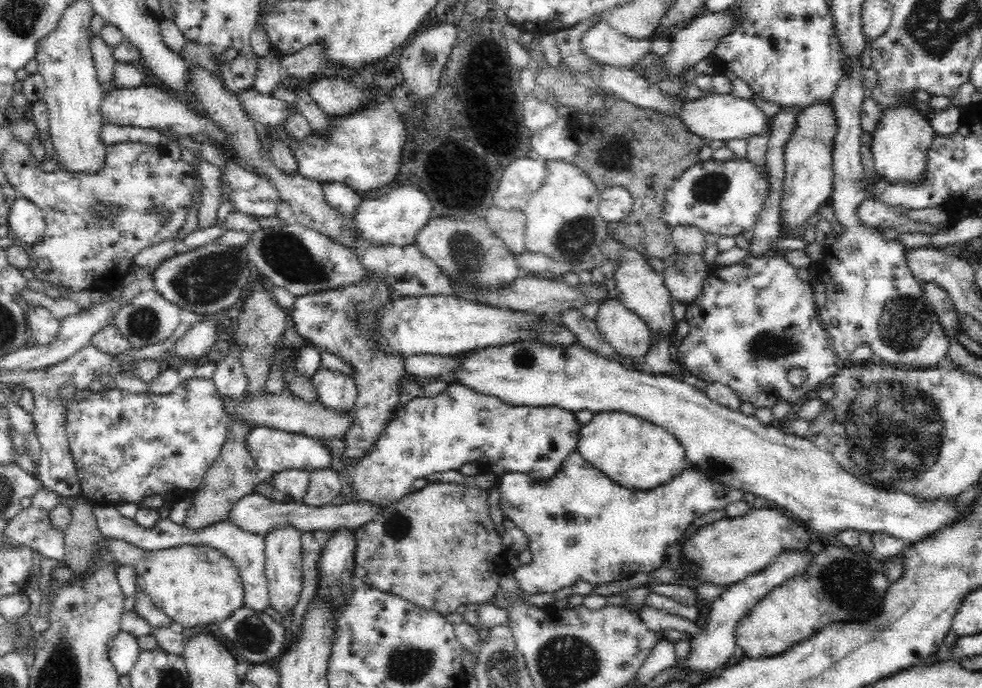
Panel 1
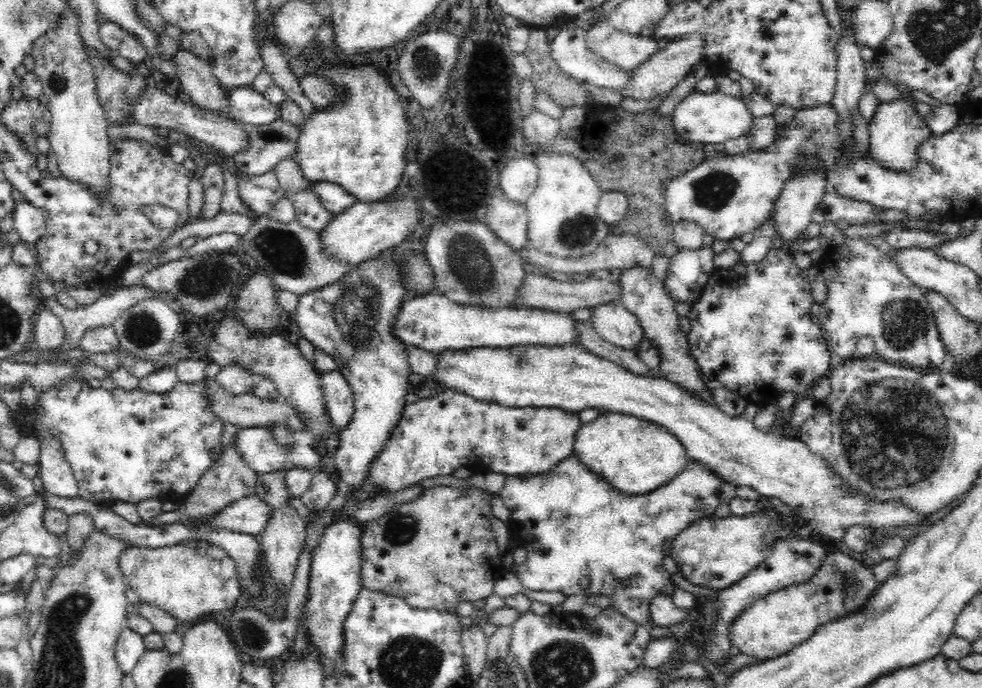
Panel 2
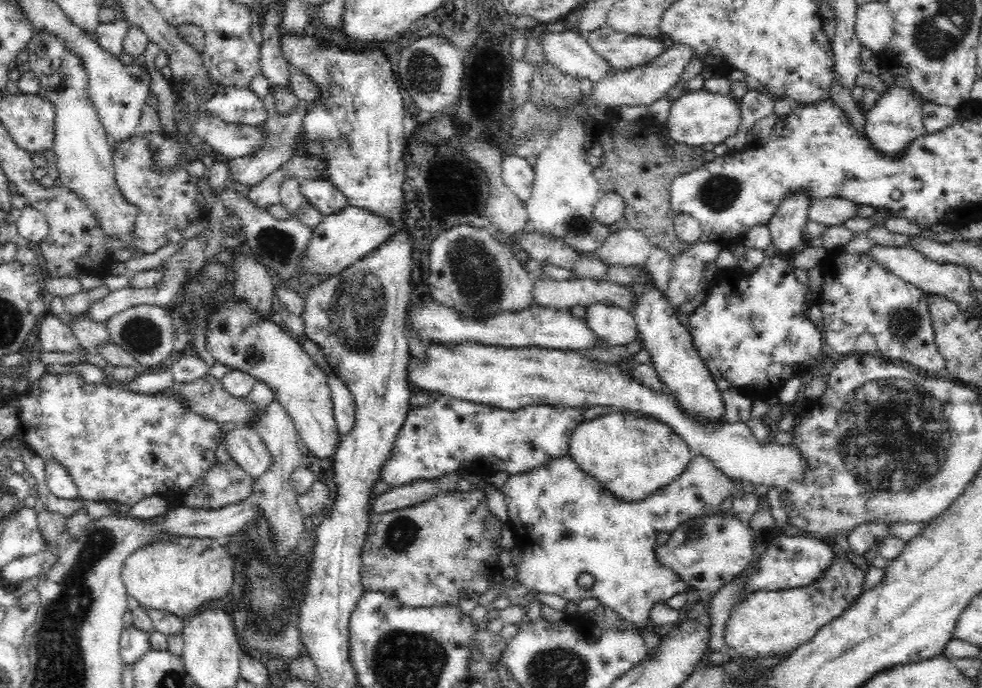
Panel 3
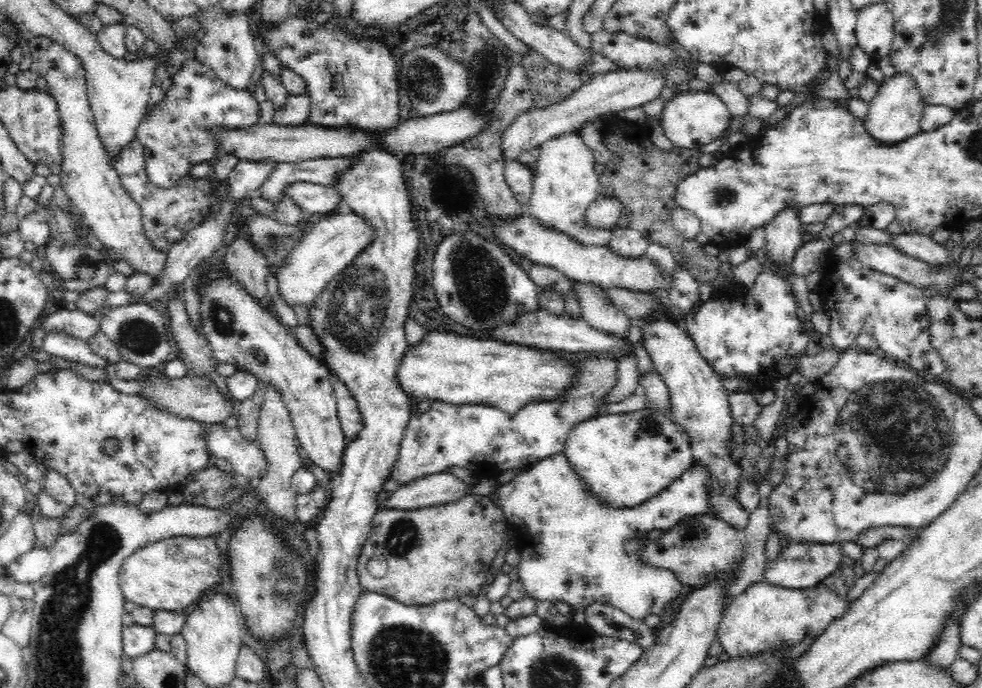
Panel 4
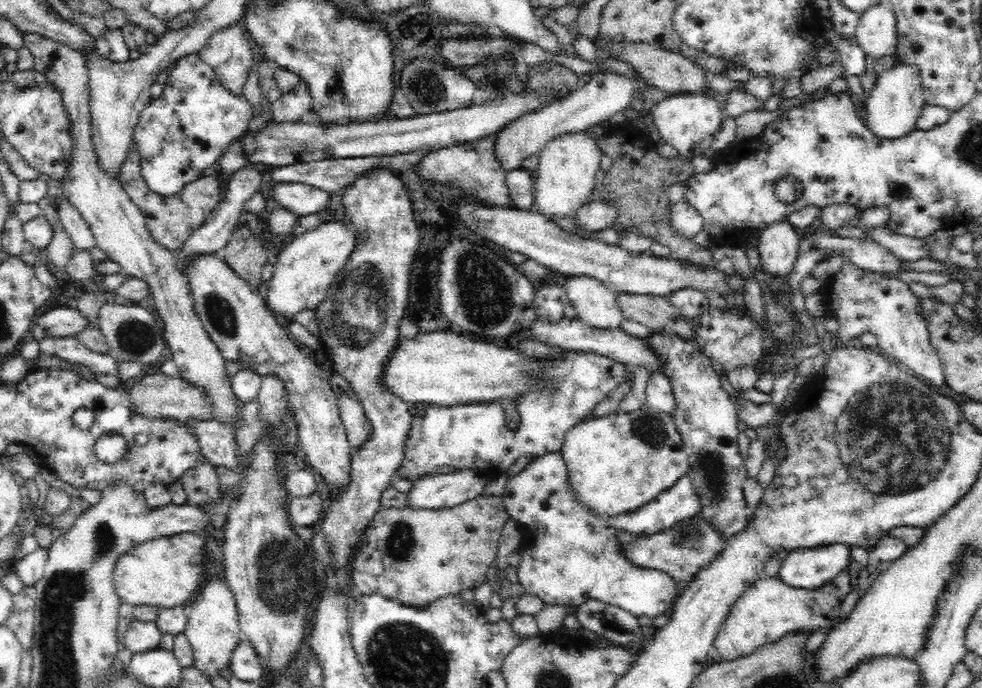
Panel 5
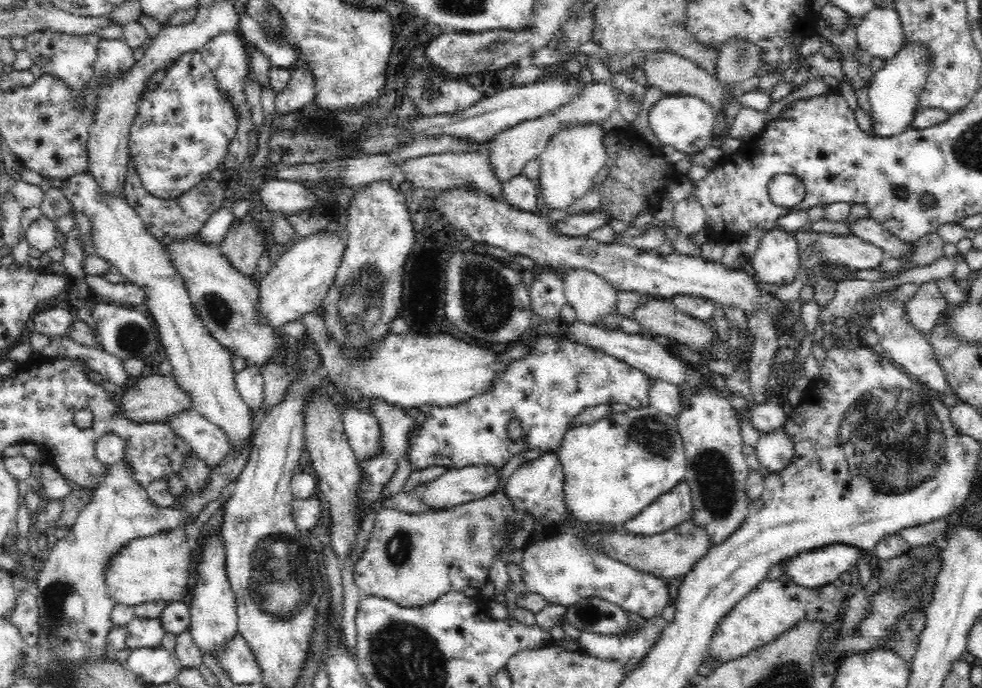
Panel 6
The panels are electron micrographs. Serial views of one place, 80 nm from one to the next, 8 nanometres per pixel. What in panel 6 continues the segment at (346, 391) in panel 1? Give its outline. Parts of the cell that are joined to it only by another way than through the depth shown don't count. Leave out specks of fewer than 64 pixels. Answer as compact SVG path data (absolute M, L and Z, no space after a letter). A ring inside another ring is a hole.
M349 403L342 410L343 428L357 459L372 456L380 448L380 427L375 418Z

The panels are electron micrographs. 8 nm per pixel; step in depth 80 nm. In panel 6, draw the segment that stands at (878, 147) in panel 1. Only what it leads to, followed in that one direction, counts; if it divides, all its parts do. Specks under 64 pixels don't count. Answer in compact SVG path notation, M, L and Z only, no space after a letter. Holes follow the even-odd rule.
M903 44L896 56L884 60L884 66L870 78L867 95L870 103L872 132L876 136L890 138L910 129L926 82L929 56L925 50L926 48Z

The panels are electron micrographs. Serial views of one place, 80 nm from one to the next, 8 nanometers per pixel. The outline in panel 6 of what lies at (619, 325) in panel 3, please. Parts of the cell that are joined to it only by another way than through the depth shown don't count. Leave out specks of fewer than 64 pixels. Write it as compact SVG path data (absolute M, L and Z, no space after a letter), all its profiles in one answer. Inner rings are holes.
M572 270L562 276L564 292L568 304L575 310L577 320L587 325L604 326L606 316L616 316L618 293L610 288L600 276L589 270Z

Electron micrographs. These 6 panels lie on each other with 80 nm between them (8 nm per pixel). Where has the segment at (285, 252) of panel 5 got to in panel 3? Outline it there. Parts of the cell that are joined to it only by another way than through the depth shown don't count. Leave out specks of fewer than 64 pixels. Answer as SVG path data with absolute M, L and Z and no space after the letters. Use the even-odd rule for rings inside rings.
M348 204L340 212L325 215L324 220L313 229L308 252L302 262L304 276L300 278L298 284L292 282L292 286L288 288L294 289L304 298L314 285L328 279L328 275L337 275L358 260L364 259L384 244L388 244L397 233L398 227L394 225L392 219L360 206Z

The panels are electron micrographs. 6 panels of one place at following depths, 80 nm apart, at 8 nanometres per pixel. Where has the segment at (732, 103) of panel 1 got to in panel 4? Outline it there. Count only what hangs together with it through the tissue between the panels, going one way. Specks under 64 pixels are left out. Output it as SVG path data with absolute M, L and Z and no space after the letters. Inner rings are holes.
M688 90L680 91L674 98L665 102L659 120L664 136L674 147L694 150L714 140L720 140L730 130L732 113L724 101L712 91Z

